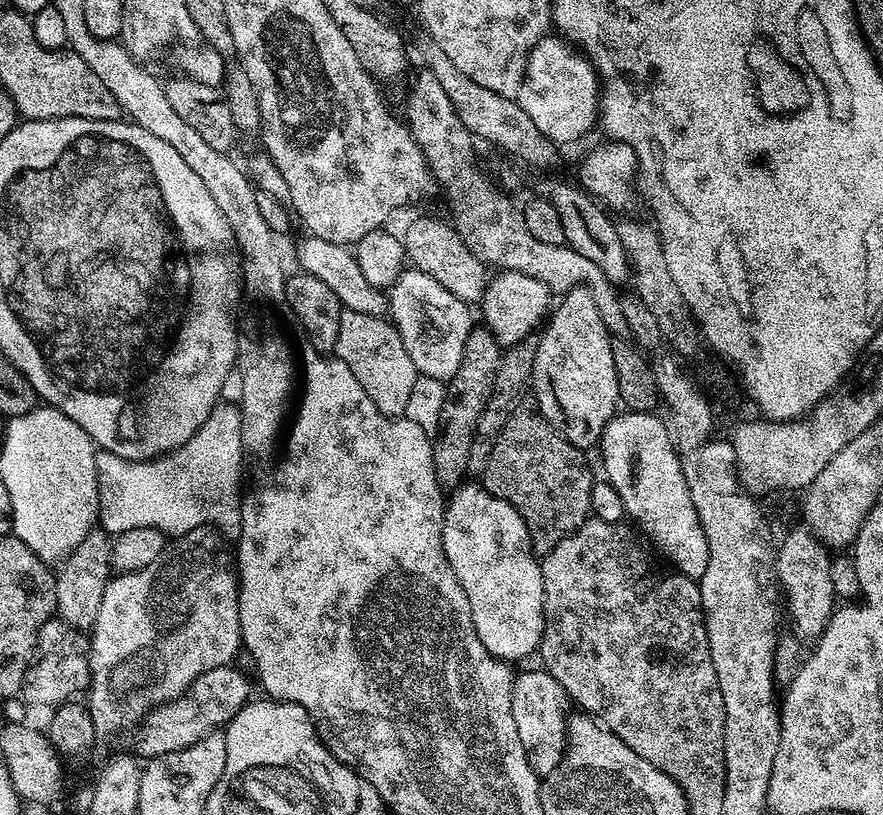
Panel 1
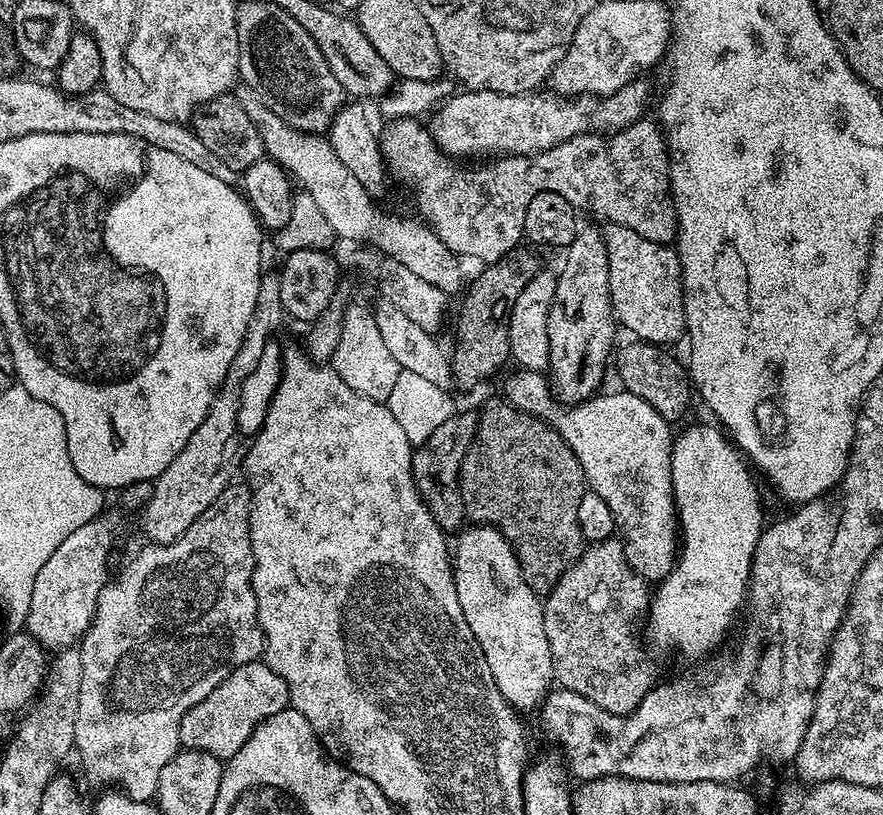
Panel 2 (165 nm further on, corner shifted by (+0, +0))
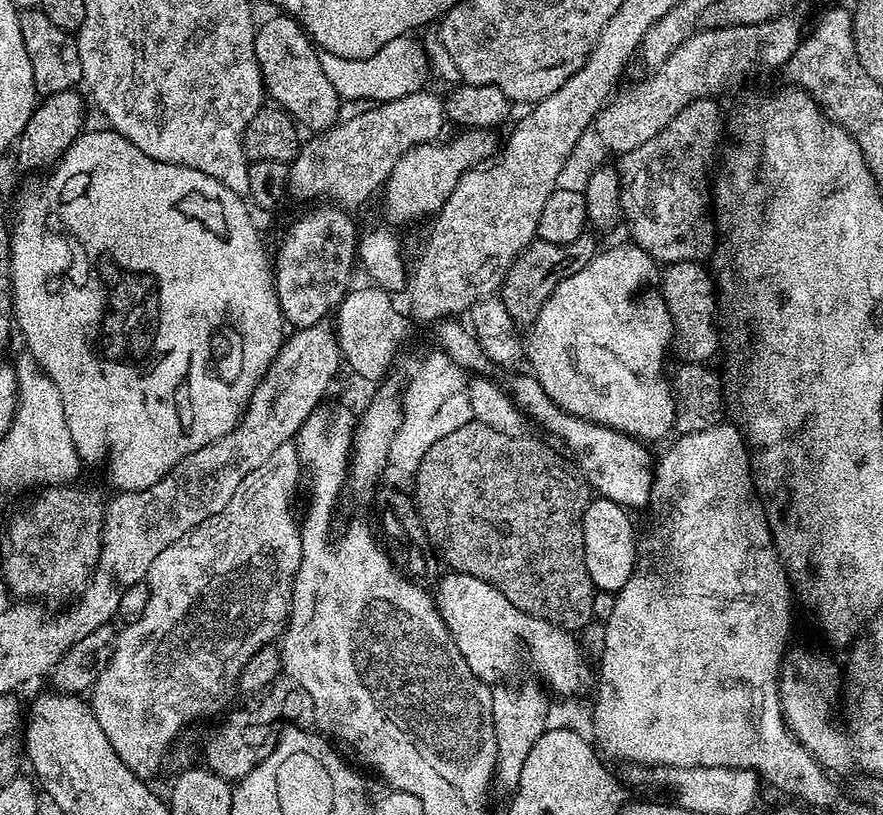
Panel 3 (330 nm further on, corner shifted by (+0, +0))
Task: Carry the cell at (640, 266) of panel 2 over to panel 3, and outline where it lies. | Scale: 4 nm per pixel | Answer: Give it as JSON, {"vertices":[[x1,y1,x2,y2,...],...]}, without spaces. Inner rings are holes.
{"vertices":[[694,260,669,264,663,271,664,277,658,280,658,292,672,319,676,356,684,364,704,364,718,350,718,328,712,324,716,306,713,279,705,265]]}

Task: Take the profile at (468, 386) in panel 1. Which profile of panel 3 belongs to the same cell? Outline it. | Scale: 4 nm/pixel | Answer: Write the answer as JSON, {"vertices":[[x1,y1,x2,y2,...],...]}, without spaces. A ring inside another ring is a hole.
{"vertices":[[589,234,580,235,564,245,535,239,525,246,504,272,498,289,500,302,506,308,506,314,512,319,513,325,520,330,531,328,545,298,556,288,558,282,579,270,582,265,589,264,596,257,597,251,596,240]]}

